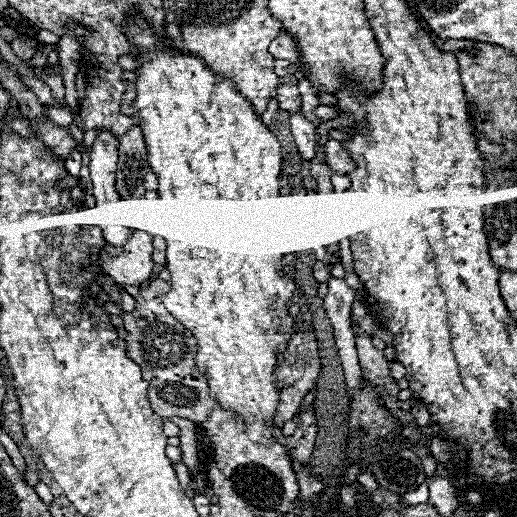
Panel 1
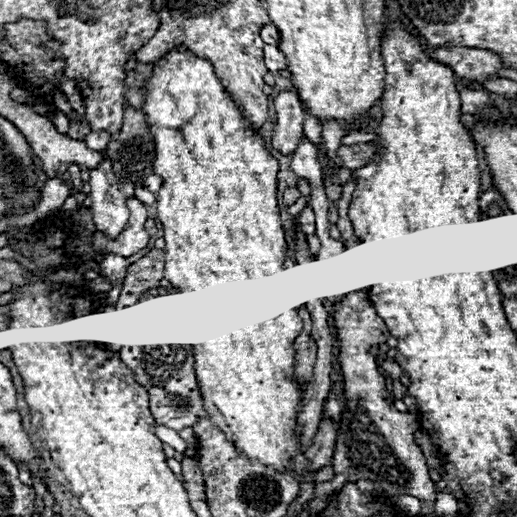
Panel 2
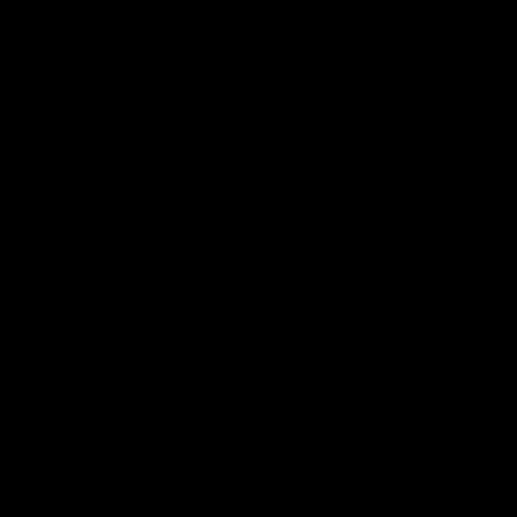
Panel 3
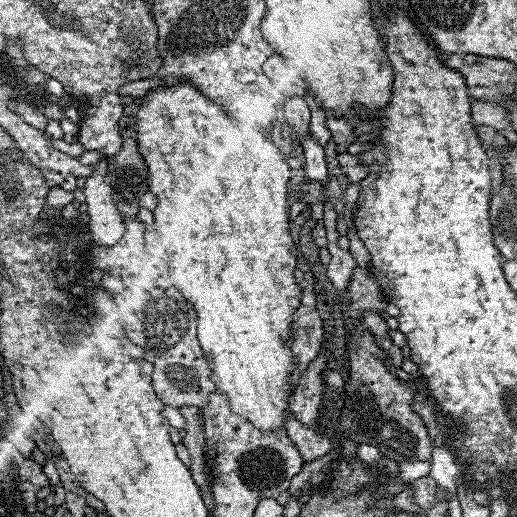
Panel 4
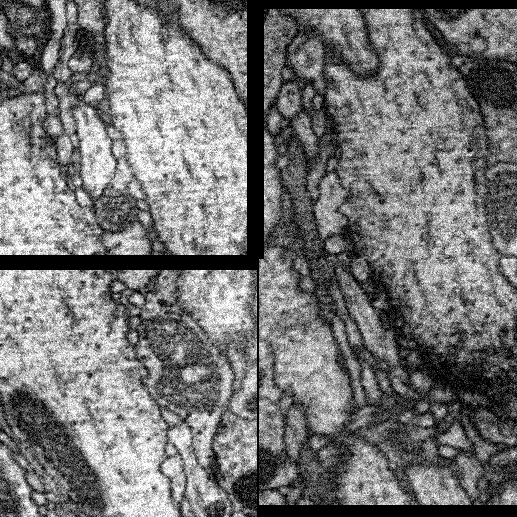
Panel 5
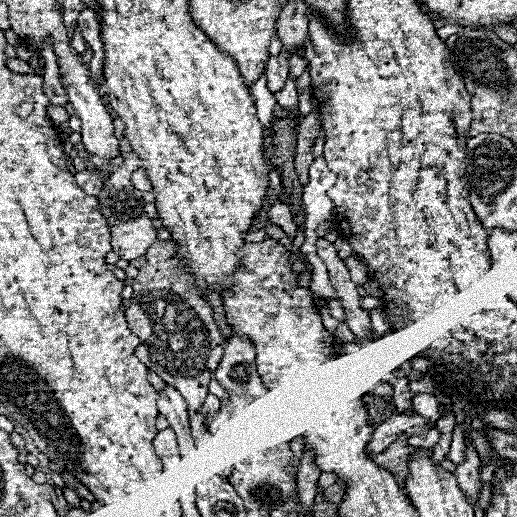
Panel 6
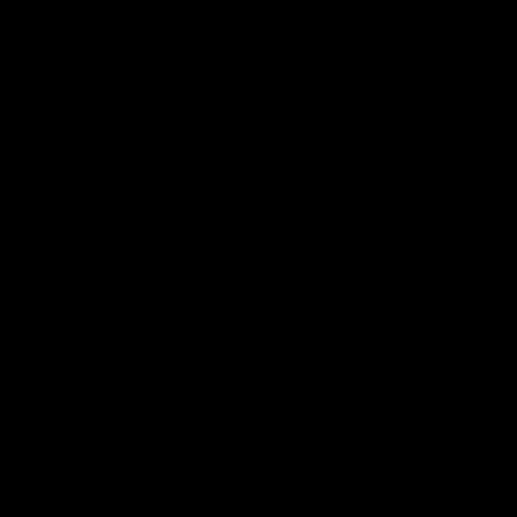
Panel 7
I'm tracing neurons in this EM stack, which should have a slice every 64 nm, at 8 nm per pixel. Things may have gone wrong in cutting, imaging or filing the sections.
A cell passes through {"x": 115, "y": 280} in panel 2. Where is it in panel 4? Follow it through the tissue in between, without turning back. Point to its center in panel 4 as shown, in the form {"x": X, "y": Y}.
{"x": 112, "y": 285}

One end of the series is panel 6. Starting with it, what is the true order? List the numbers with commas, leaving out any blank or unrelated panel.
6, 5, 1, 4, 2

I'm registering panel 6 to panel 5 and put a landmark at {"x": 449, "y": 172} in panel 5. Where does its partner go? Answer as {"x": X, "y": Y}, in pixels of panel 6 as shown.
{"x": 433, "y": 146}

